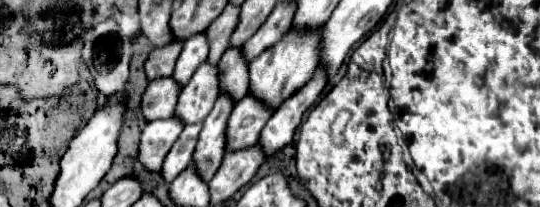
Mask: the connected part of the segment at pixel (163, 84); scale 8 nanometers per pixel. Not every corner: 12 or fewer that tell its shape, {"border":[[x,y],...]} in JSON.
{"border":[[173,76],[149,82],[145,120],[173,116],[183,86]]}

